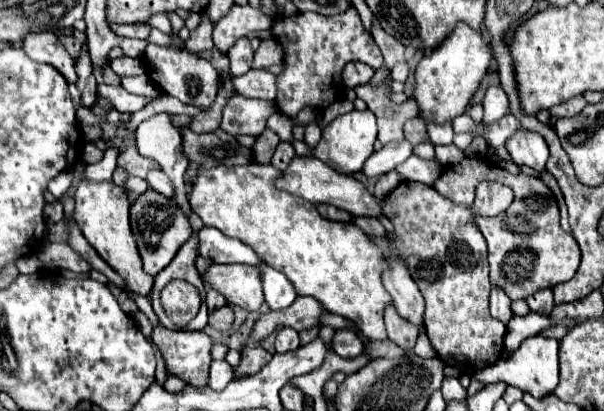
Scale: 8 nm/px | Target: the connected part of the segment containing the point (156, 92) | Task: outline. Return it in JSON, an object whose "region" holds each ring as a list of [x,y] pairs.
{"region":[[[139,75],[139,77],[123,77],[121,79],[121,85],[129,91],[129,93],[139,93],[139,95],[145,95],[145,97],[161,97],[163,91],[159,87],[155,87],[153,83],[149,83],[151,79],[147,75]]]}

